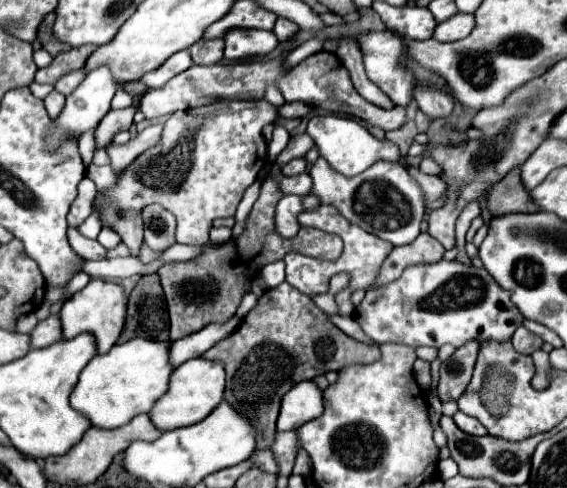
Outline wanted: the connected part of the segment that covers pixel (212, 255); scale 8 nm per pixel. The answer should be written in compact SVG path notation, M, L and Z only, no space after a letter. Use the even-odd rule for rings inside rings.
M267 177L261 185L259 199L255 201L247 221L245 231L237 239L229 239L223 245L207 243L203 255L193 261L185 263L165 263L157 273L161 277L161 285L167 299L167 311L171 319L171 341L187 337L191 333L201 331L209 323L225 323L229 317L235 315L241 297L243 285L247 279L253 279L257 269L265 263L273 263L283 259L285 253L297 251L301 255L317 257L317 259L337 259L343 251L343 241L337 235L303 227L293 239L283 239L275 233L273 215L275 205L283 195L279 193L275 181Z

